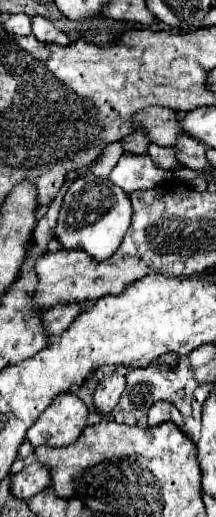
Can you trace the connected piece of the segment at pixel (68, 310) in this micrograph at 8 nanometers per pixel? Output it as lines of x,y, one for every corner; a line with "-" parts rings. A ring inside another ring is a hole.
62,304
62,306
54,306
52,310
48,310
46,314
42,314
42,326
46,330
46,334
50,336
60,336
70,322
74,320
76,314
80,314
80,304

